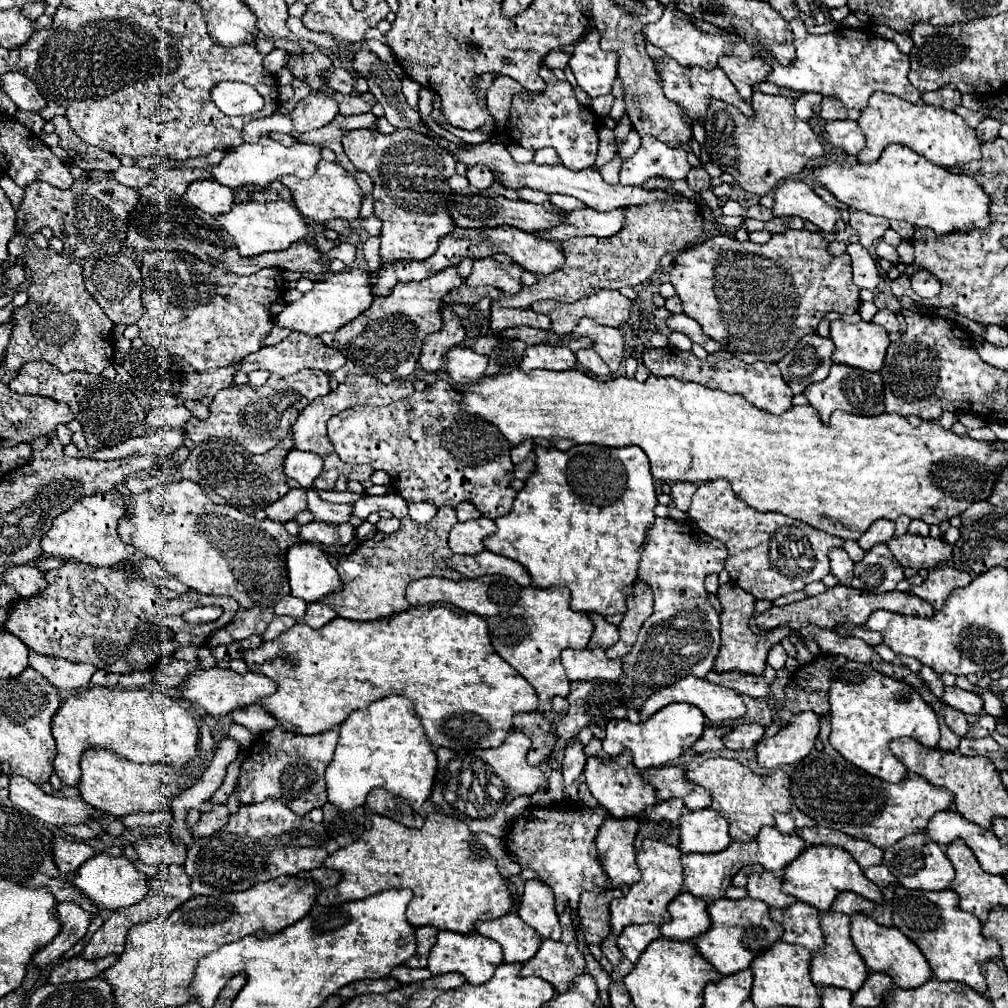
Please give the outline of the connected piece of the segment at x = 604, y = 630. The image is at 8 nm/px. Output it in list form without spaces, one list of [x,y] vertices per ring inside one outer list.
[[[591,614],[591,620],[595,624],[595,632],[593,632],[587,648],[605,648],[605,650],[611,648],[619,640],[617,626],[609,624],[605,620],[605,616],[599,616],[599,614]]]

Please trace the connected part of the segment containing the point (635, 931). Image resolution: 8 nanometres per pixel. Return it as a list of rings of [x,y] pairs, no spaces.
[[[641,924],[641,926],[627,926],[617,936],[617,946],[623,952],[625,958],[629,958],[633,964],[639,960],[643,950],[661,936],[661,930],[657,924]]]

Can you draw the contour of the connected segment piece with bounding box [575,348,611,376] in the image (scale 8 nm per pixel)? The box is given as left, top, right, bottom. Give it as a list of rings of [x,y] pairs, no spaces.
[[[587,348],[587,350],[577,350],[575,356],[577,356],[577,362],[579,362],[585,370],[589,370],[589,372],[593,372],[593,374],[597,374],[597,376],[609,376],[609,374],[611,374],[611,370],[607,368],[607,364],[603,364],[603,360],[599,360],[599,356],[597,356],[595,350],[591,350],[591,348]]]

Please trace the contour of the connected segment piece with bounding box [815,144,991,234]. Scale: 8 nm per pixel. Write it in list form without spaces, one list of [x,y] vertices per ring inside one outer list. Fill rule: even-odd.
[[[889,144],[873,164],[833,162],[815,168],[815,178],[837,198],[839,204],[847,204],[853,210],[863,210],[887,220],[905,220],[919,228],[927,226],[937,234],[971,232],[991,224],[987,194],[973,178],[953,174],[943,166],[931,164],[907,146]]]

